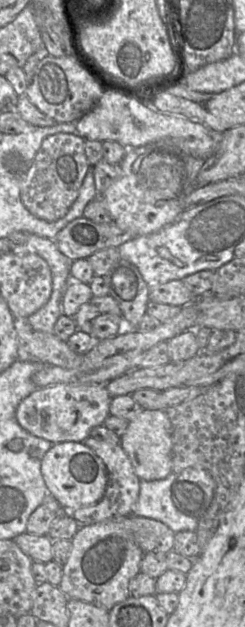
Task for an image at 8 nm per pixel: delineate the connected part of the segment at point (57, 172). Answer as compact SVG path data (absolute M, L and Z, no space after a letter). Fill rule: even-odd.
M68 133L46 137L21 185L20 197L24 206L32 215L47 222L63 218L77 199L90 169L84 138Z

